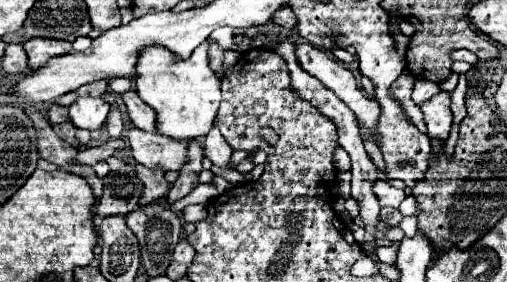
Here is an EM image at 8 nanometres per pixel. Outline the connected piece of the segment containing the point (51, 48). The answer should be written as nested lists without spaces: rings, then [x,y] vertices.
[[[33,38],[25,42],[23,48],[29,56],[29,70],[39,70],[45,66],[49,58],[73,52],[71,42],[57,42],[57,40],[45,40],[45,38]]]

